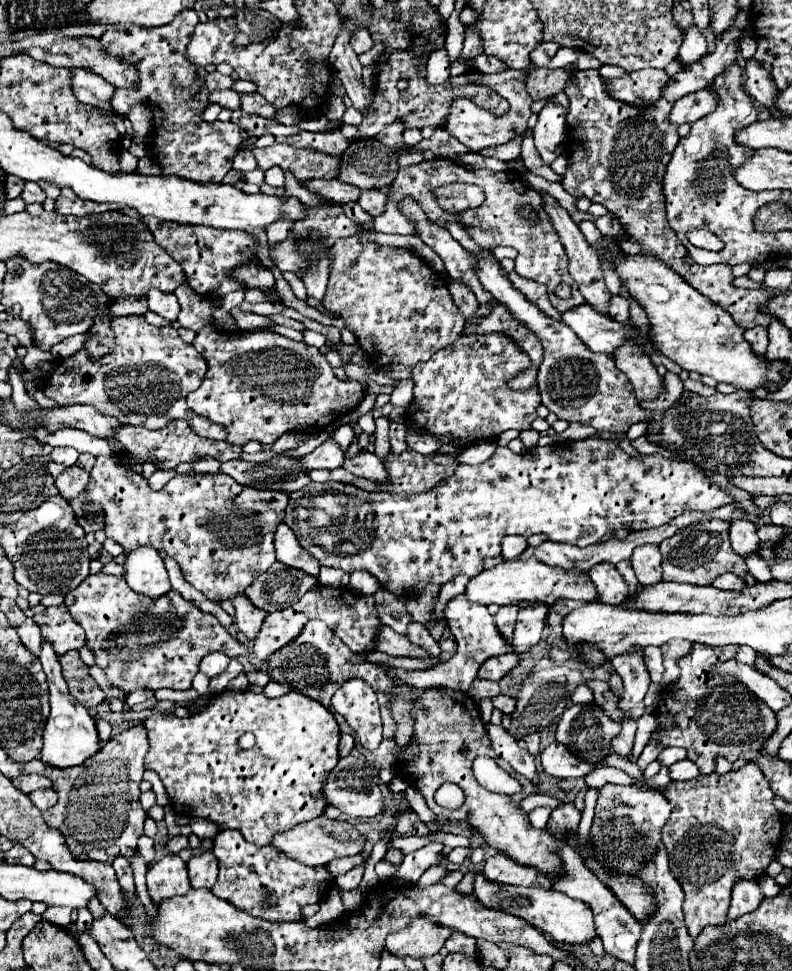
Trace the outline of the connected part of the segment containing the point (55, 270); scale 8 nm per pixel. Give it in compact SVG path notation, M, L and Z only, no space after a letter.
M11 258L5 264L9 272L3 280L1 302L5 302L7 306L21 306L19 318L29 324L33 332L33 342L41 350L49 350L67 336L87 332L87 328L93 324L93 318L109 304L109 298L101 292L99 286L83 280L83 276L55 262L33 266L23 258Z

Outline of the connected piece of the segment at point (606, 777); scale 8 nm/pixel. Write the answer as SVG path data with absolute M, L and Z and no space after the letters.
M597 766L595 772L585 778L587 788L601 788L609 782L613 782L613 784L633 784L635 780L629 774L625 774L617 768L605 768L605 766Z

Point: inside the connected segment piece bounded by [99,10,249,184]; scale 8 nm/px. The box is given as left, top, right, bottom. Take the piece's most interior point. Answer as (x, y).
(186, 146)

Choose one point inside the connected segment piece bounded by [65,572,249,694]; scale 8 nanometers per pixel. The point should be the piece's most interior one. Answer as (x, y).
(140, 643)

